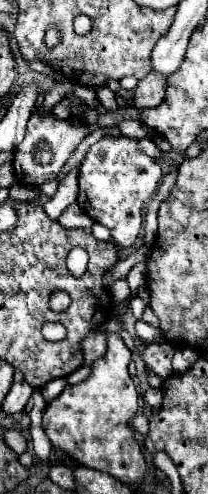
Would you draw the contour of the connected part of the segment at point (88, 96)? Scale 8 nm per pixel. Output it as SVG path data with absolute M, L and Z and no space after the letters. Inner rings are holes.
M76 85L76 97L78 97L82 103L86 103L88 107L92 107L92 109L96 109L96 105L98 105L96 93L94 93L94 89L90 89L90 87Z

